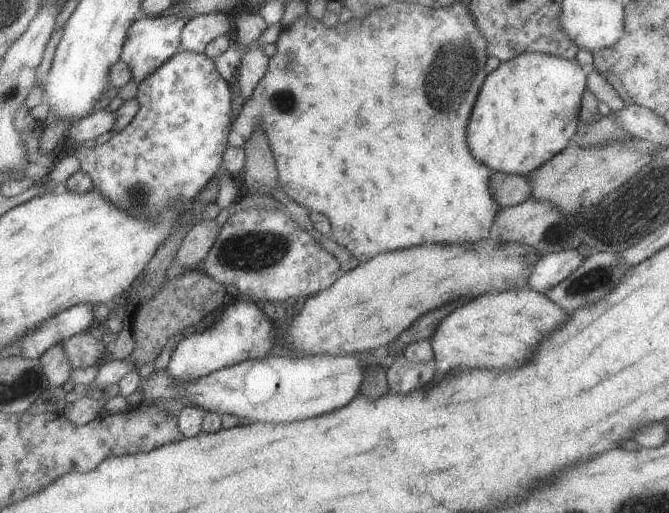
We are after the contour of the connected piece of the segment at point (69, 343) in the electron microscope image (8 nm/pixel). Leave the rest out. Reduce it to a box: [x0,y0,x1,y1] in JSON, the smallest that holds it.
[63,331,111,369]

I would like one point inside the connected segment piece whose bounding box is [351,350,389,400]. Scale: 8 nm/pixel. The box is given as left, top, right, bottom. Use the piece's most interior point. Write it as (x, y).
(374, 384)

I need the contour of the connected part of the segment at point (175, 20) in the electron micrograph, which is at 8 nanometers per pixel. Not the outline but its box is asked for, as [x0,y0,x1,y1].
[121,14,193,85]

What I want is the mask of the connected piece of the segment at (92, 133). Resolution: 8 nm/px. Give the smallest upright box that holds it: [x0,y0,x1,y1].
[66,110,117,146]

